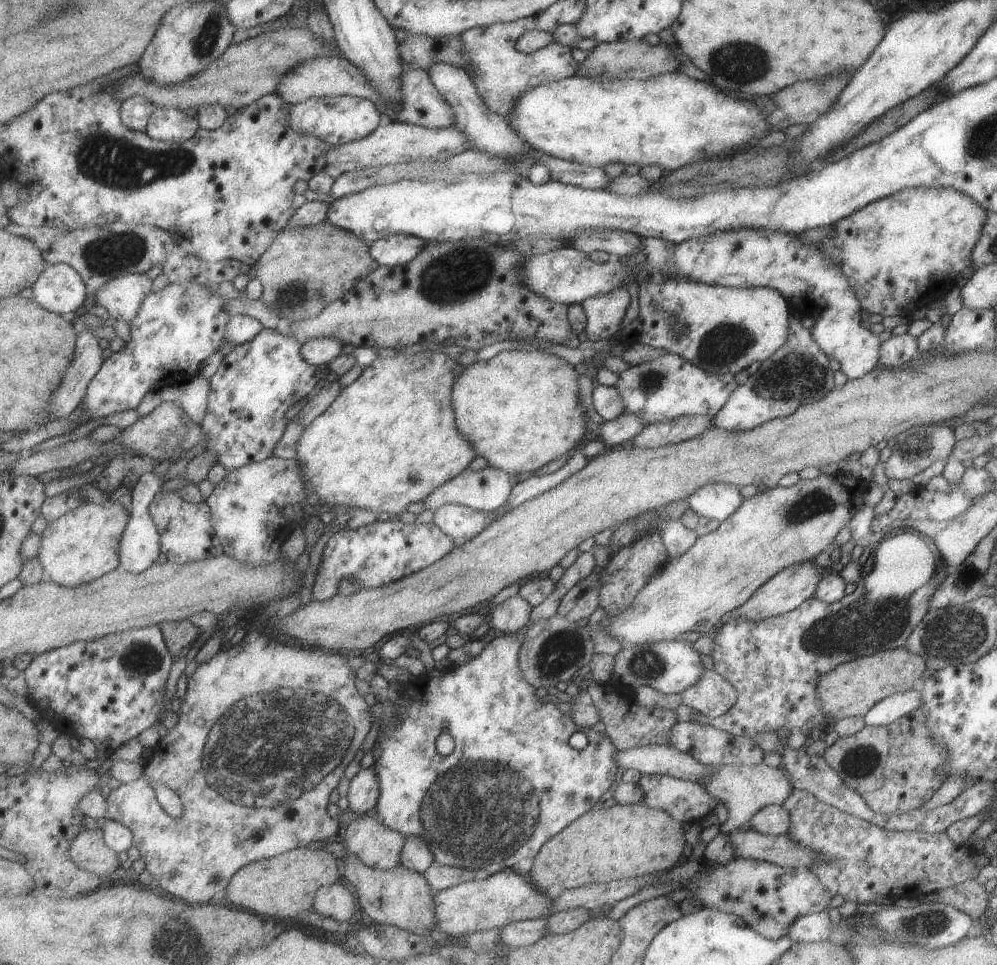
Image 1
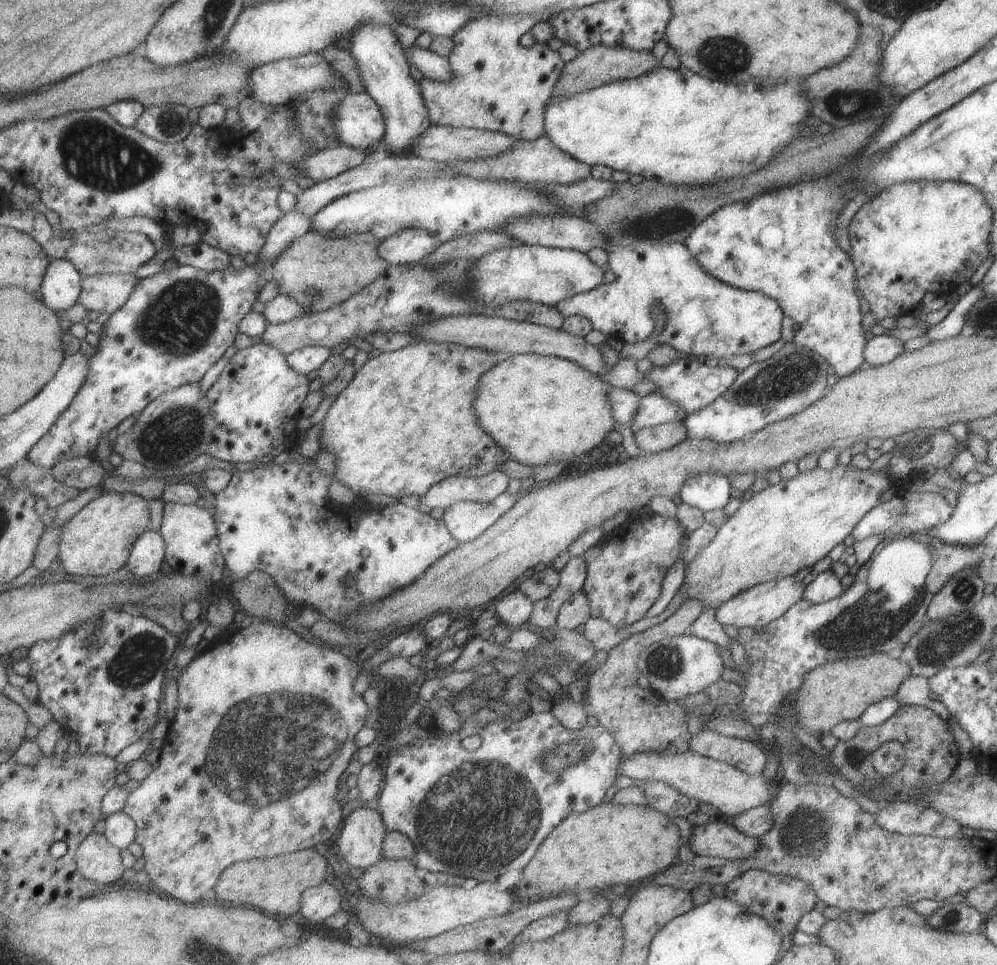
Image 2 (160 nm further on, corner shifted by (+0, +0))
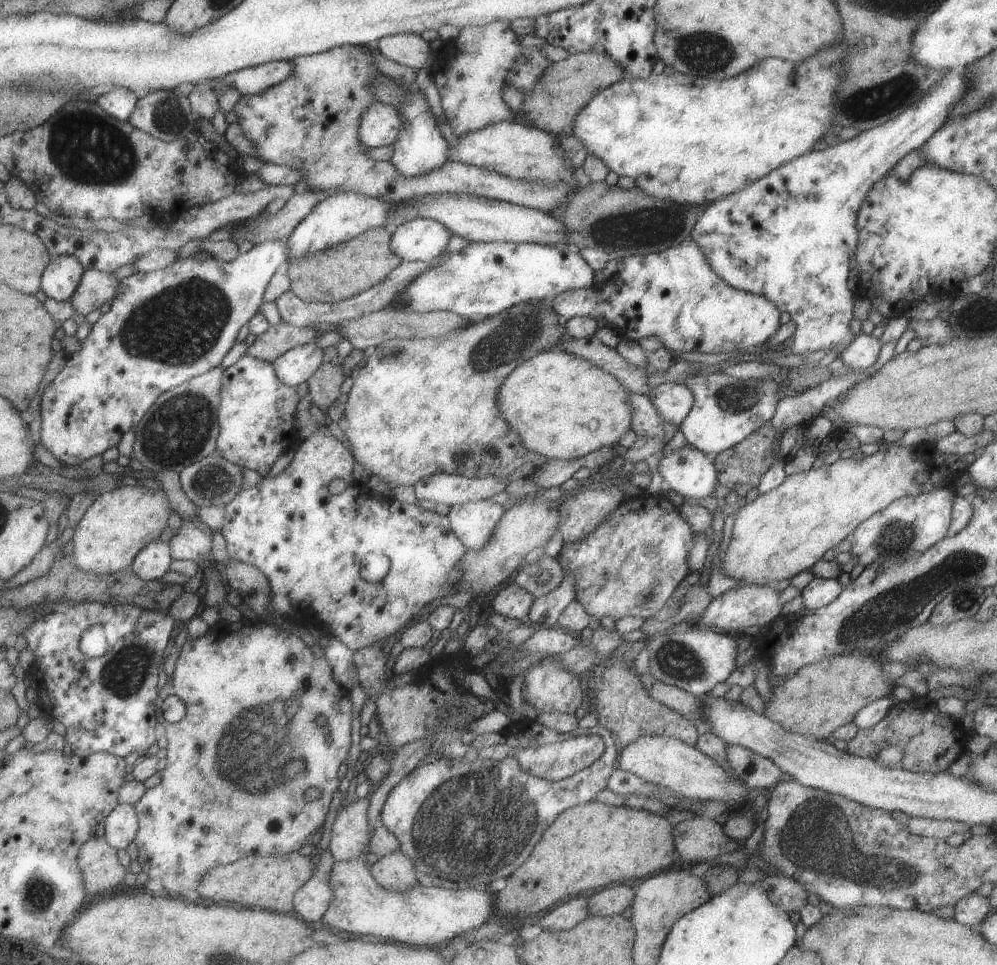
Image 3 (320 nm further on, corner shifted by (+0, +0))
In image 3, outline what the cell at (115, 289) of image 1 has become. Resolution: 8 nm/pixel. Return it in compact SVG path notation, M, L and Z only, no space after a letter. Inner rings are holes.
M95 269L84 270L68 302L77 314L86 316L90 311L100 309L103 304L110 304L115 298L117 284L119 280L114 273L105 273Z

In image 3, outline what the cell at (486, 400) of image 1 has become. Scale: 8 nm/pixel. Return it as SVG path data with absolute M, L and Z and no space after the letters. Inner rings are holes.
M553 349L550 351L537 352L537 354L531 356L529 360L518 364L513 369L513 372L510 372L509 376L501 383L499 390L497 390L496 401L502 417L511 428L514 428L518 432L518 435L521 437L522 443L527 450L543 455L547 459L575 460L602 446L612 447L613 444L618 444L621 437L630 429L630 423L632 422L632 412L630 411L629 402L630 396L628 394L628 390L607 371L604 371L597 365L591 364L584 358L578 358L577 356L573 356L573 354L569 354L569 352Z

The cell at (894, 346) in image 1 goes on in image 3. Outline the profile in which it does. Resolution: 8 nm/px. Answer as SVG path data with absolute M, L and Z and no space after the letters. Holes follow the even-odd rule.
M857 335L855 338L838 354L843 364L851 366L853 371L865 370L869 368L879 354L882 342L871 335Z

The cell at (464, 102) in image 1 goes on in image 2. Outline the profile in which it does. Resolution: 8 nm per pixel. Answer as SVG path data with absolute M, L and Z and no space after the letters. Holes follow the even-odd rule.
M413 43L410 48L402 47L409 66L414 66L425 79L434 81L448 81L452 72L448 60L431 52L428 48L420 48Z

